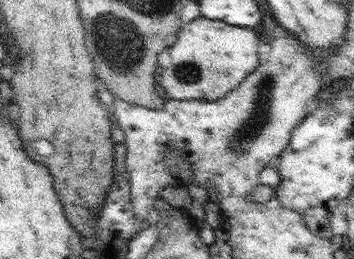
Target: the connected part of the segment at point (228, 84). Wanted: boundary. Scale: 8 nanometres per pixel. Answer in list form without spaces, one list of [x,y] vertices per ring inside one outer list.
[[[198,17],[182,26],[182,29],[176,35],[178,38],[170,49],[172,65],[168,65],[166,69],[160,69],[158,72],[158,84],[166,90],[169,98],[216,101],[239,87],[248,78],[248,75],[259,67],[258,46],[263,38],[257,29]]]

